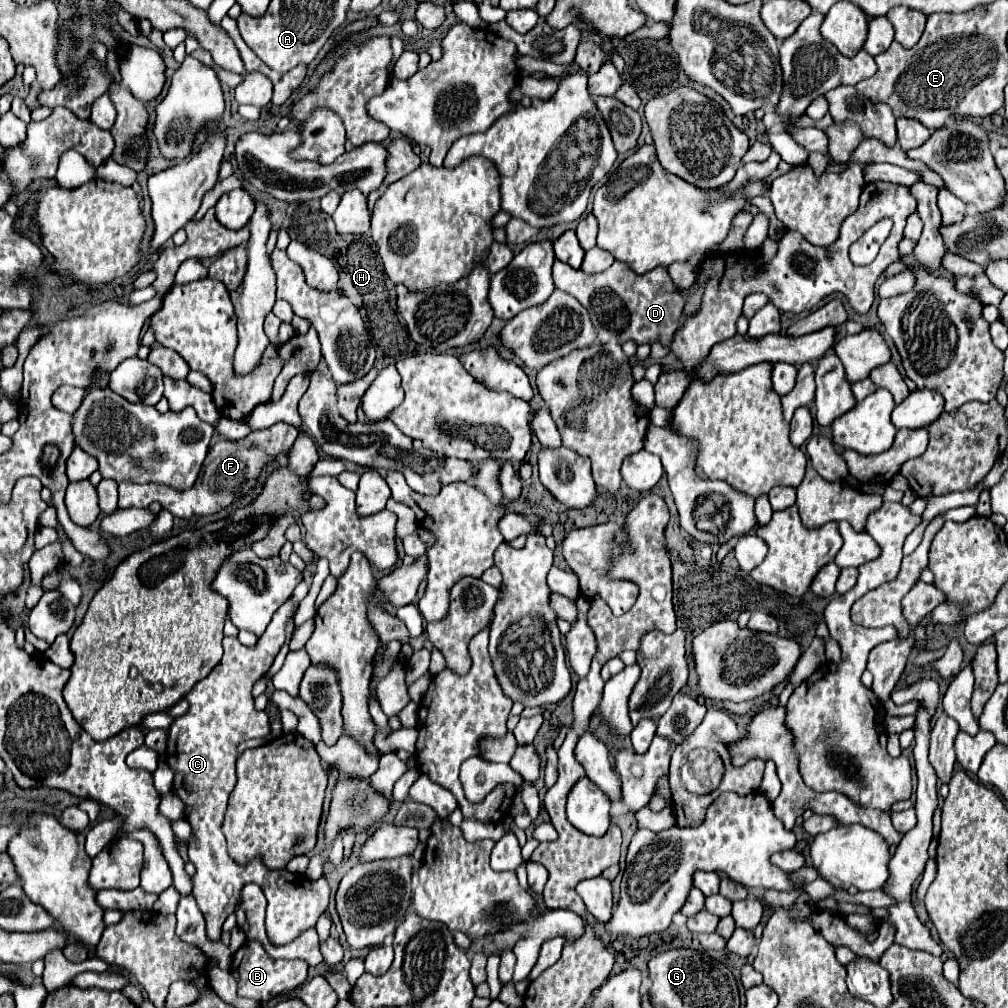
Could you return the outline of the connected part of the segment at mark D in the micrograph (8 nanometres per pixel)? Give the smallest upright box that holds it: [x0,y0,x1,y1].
[553,261,683,347]

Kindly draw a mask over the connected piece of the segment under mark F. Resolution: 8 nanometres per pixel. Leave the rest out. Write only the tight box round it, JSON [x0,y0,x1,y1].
[119,423,297,519]

